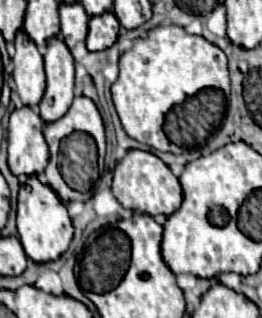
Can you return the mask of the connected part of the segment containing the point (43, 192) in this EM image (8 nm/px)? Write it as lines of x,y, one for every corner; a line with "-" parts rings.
27,177
27,181
19,189
19,209
17,209
17,231
19,241
29,259
35,263
57,261
69,247
73,239
73,225
67,215
67,207
59,201
59,197
51,191
51,187
39,183
39,179

